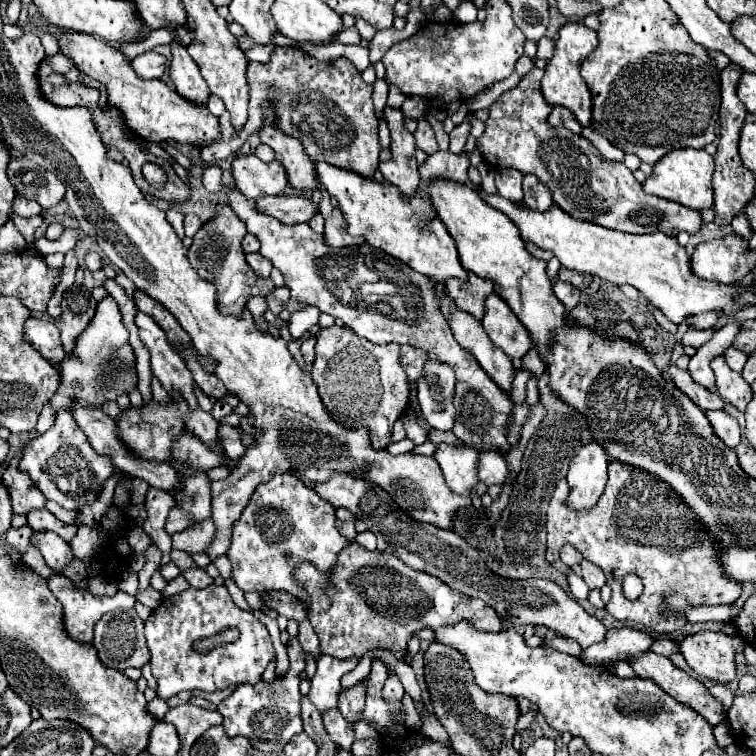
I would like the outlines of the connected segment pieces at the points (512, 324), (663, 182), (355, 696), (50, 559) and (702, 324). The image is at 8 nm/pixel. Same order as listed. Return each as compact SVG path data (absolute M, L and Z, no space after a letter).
M496 292L486 298L486 314L482 318L482 326L492 344L502 348L510 358L522 358L528 348L532 348L530 332L524 328L524 324L520 324L518 316Z
M678 148L668 152L662 160L654 164L654 172L644 182L644 192L666 198L678 204L684 204L686 208L694 210L706 210L712 208L714 192L712 192L712 174L714 174L714 156L706 150L692 150L692 148Z
M356 684L348 690L342 690L338 710L350 724L356 724L364 710L364 696L366 696L366 688L360 688L360 684Z
M32 532L30 544L40 550L40 554L46 560L46 564L50 568L54 568L54 570L60 570L68 562L74 560L68 544L60 536L56 536L54 532Z
M710 311L694 315L692 318L686 319L686 321L689 328L704 330L712 327L721 316L721 312Z

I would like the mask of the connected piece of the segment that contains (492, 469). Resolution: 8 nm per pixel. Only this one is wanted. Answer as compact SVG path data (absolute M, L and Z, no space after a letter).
M480 452L478 456L478 480L486 486L504 484L508 476L508 464L498 452Z

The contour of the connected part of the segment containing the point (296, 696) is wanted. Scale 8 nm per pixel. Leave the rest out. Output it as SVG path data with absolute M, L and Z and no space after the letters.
M296 638L289 640L287 646L287 653L290 661L290 667L284 676L272 680L272 682L258 682L258 684L240 684L232 696L228 696L224 702L218 704L218 712L222 714L224 722L224 730L228 736L246 736L248 740L252 740L254 744L256 742L264 742L264 752L270 754L270 752L280 752L280 748L284 748L284 744L294 736L294 734L300 734L302 732L302 718L300 718L300 690L298 690L298 684L300 684L300 678L298 674L301 674L305 669L305 651Z

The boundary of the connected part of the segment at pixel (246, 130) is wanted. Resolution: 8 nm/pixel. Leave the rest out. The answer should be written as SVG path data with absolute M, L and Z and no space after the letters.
M276 46L272 50L272 58L268 64L250 62L248 64L248 86L250 86L250 108L248 122L244 124L240 136L232 128L228 120L228 112L222 114L220 120L220 140L204 147L200 152L202 166L216 159L226 159L244 144L244 140L262 124L262 106L272 100L276 104L276 124L282 132L296 136L310 160L326 162L330 166L338 166L344 170L352 170L364 178L374 178L378 168L380 154L380 138L378 138L378 118L374 114L372 104L372 86L360 80L354 64L348 58L338 58L336 64L318 62L304 52L296 52L292 48Z

